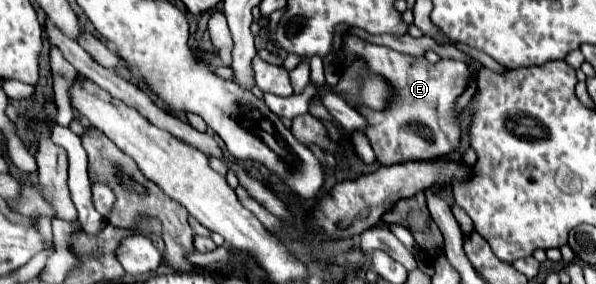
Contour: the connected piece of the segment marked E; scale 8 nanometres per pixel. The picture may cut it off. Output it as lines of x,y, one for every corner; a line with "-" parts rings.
346,37
348,63
356,55
362,55
370,69
384,75
394,87
394,101
386,111
374,111
368,107
358,109
368,117
368,131
364,131
374,147
376,159
382,165
394,165
404,161
426,161
438,155
446,155
458,145
460,129
454,115
454,99
464,91
470,71
466,63
440,59
438,63
428,63
424,57
410,57
388,47
364,43
356,37

